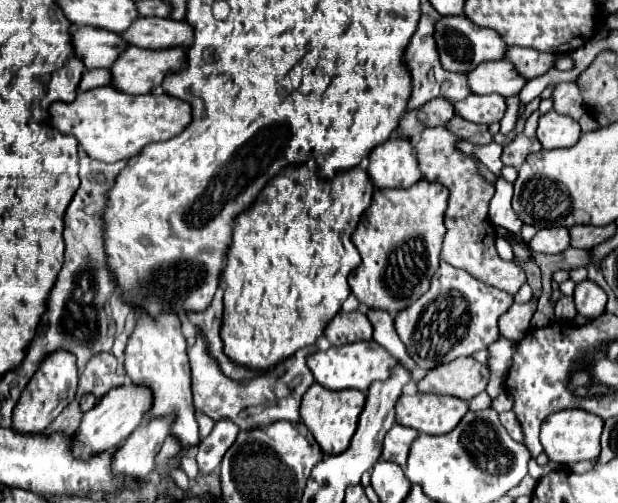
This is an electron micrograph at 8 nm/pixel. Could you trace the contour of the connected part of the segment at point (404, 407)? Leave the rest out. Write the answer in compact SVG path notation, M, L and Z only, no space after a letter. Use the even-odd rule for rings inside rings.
M400 395L396 403L396 423L426 435L444 435L458 425L466 411L468 401L450 395Z

